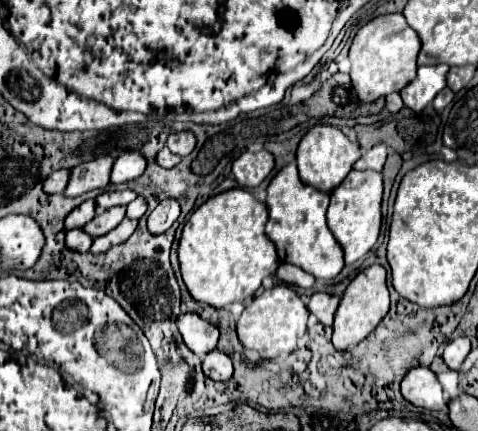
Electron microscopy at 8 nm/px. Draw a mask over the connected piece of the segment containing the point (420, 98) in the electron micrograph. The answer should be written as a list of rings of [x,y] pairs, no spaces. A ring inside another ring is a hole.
[[[448,64],[420,66],[416,80],[400,90],[404,106],[408,106],[414,112],[422,112],[434,100],[434,96],[442,88],[446,88],[446,74],[448,74]]]

